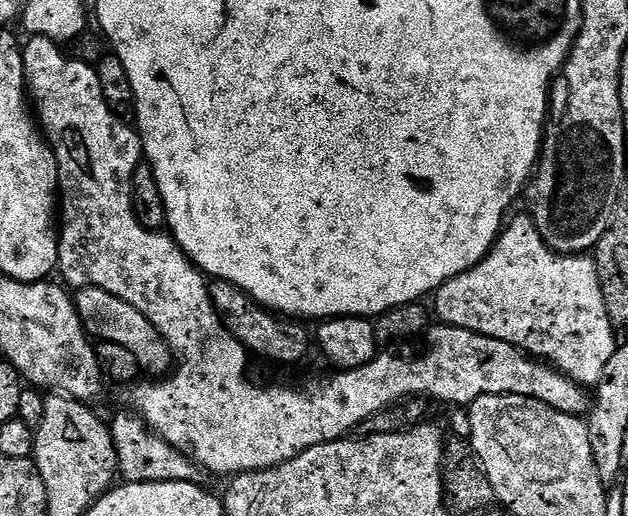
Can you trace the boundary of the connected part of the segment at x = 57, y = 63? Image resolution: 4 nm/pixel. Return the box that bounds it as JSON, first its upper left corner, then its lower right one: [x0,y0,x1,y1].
[23,36,587,475]

